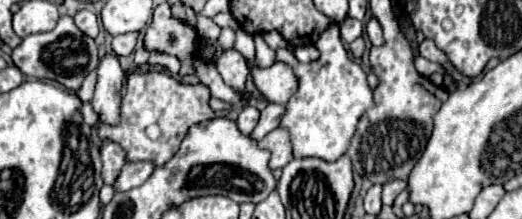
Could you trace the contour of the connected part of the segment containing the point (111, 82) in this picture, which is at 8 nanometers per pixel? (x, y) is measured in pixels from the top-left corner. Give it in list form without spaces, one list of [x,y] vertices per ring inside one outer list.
[[[106,55],[98,65],[98,83],[92,99],[94,111],[98,113],[98,123],[118,125],[120,123],[120,101],[122,83],[126,73],[120,69],[118,57]]]

